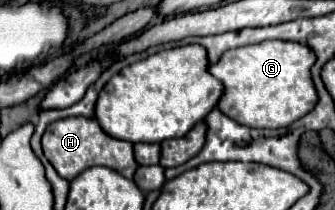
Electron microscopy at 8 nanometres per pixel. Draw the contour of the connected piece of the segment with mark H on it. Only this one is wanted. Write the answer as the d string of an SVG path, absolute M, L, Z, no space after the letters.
M71 117L71 119L61 119L51 123L43 133L43 153L49 159L49 163L55 167L55 171L67 181L73 181L81 171L95 165L109 167L119 175L133 179L133 173L139 167L135 163L131 143L109 137L107 133L103 133L103 129L95 119L87 119L87 117Z

